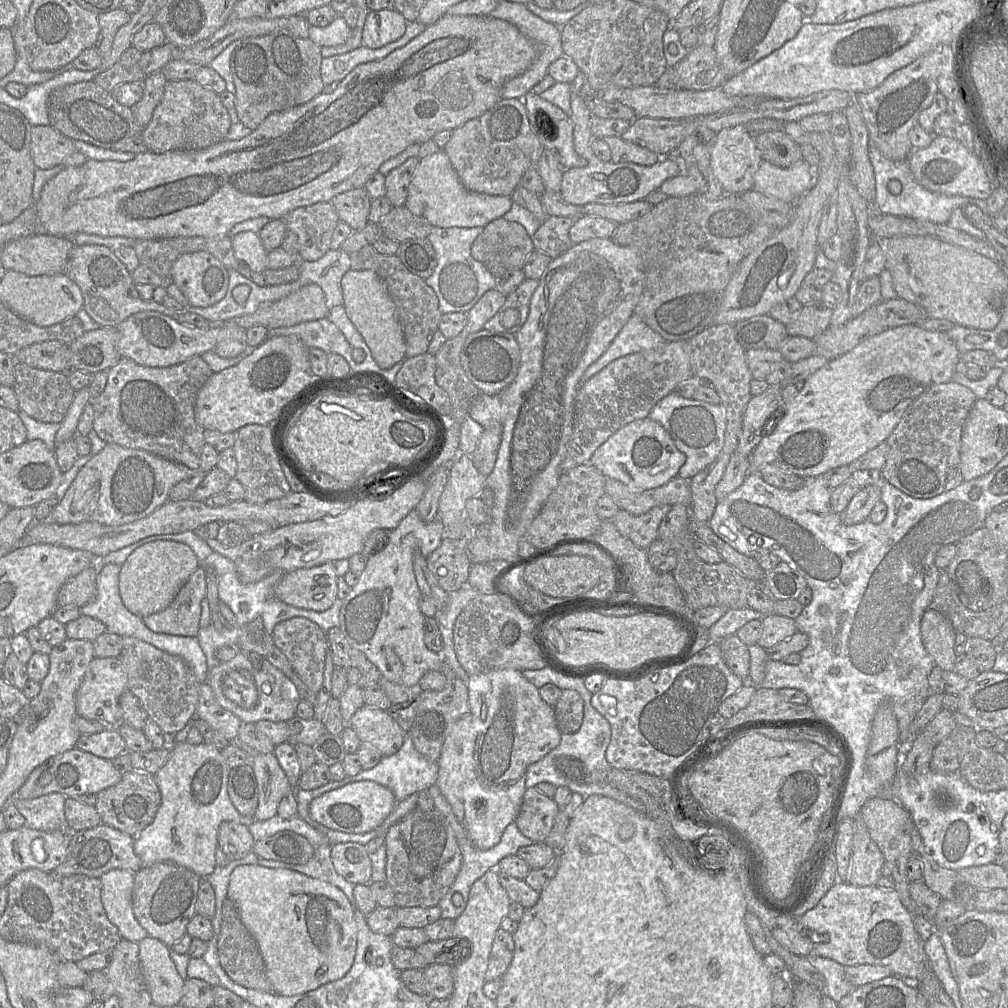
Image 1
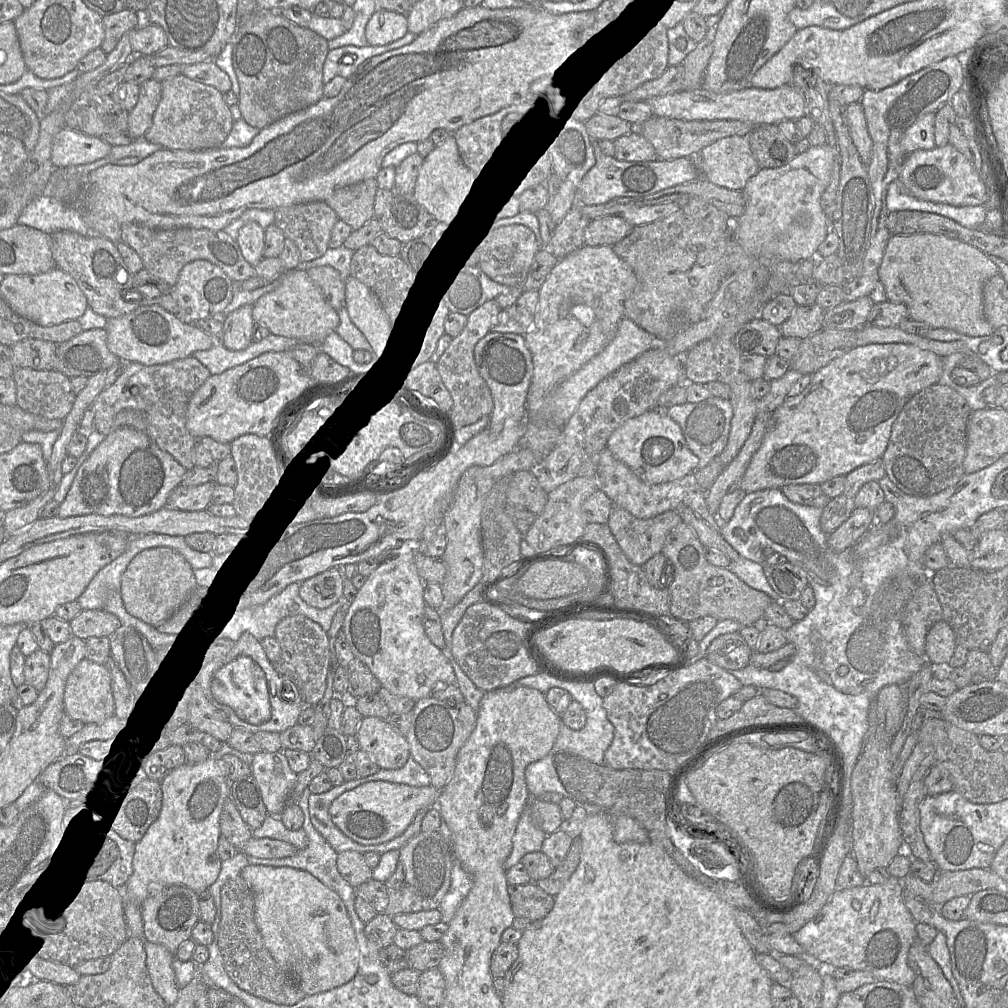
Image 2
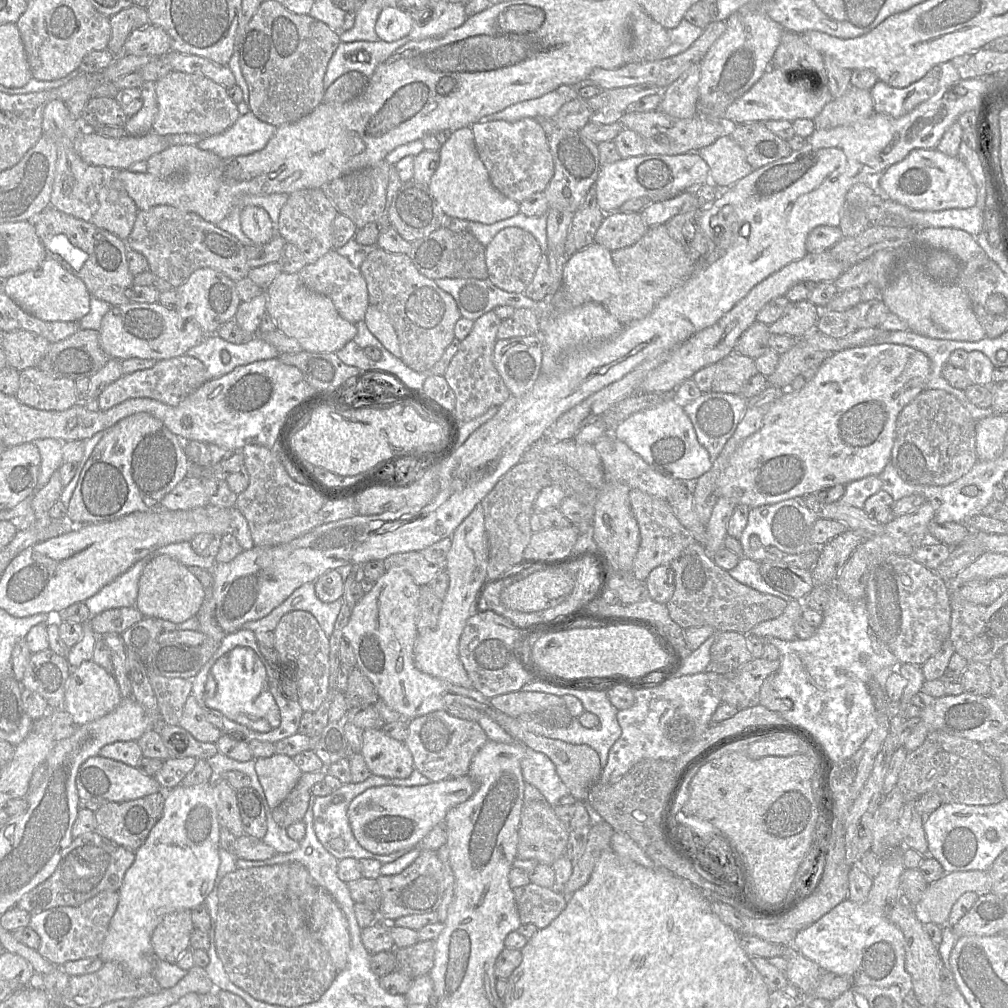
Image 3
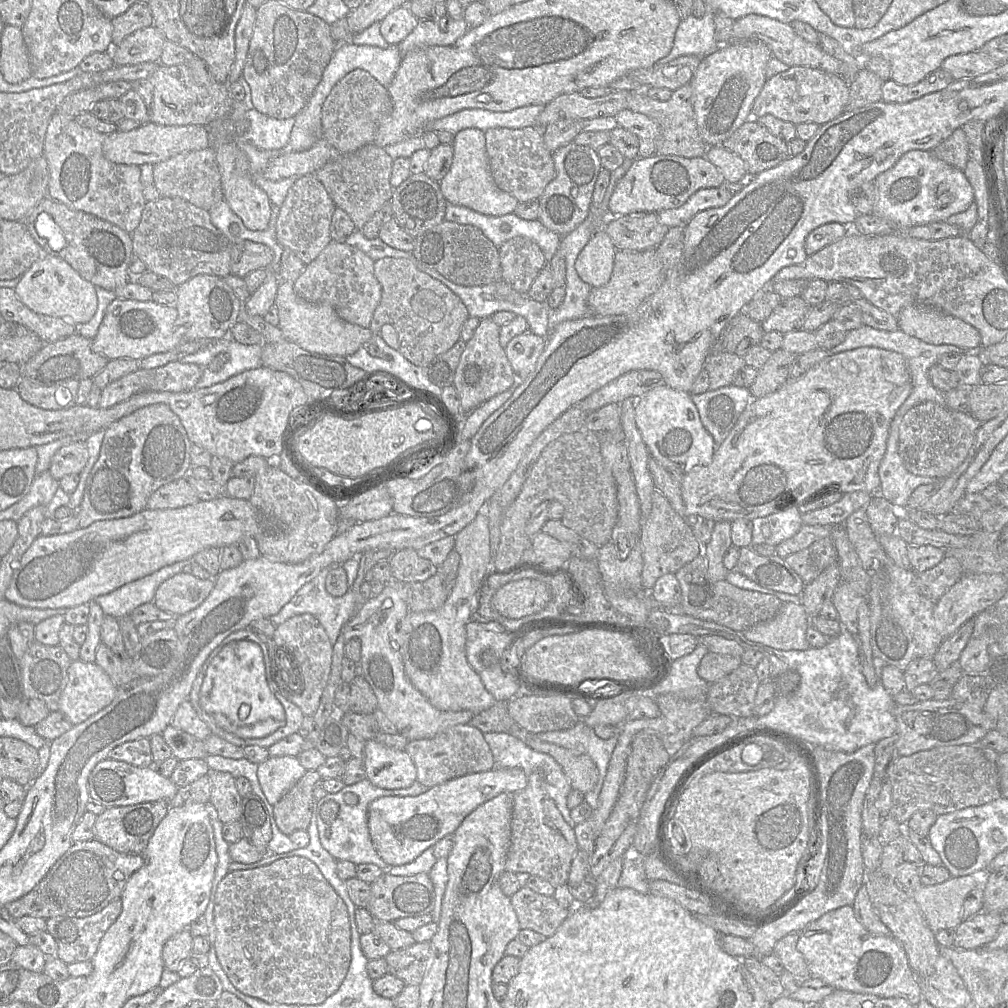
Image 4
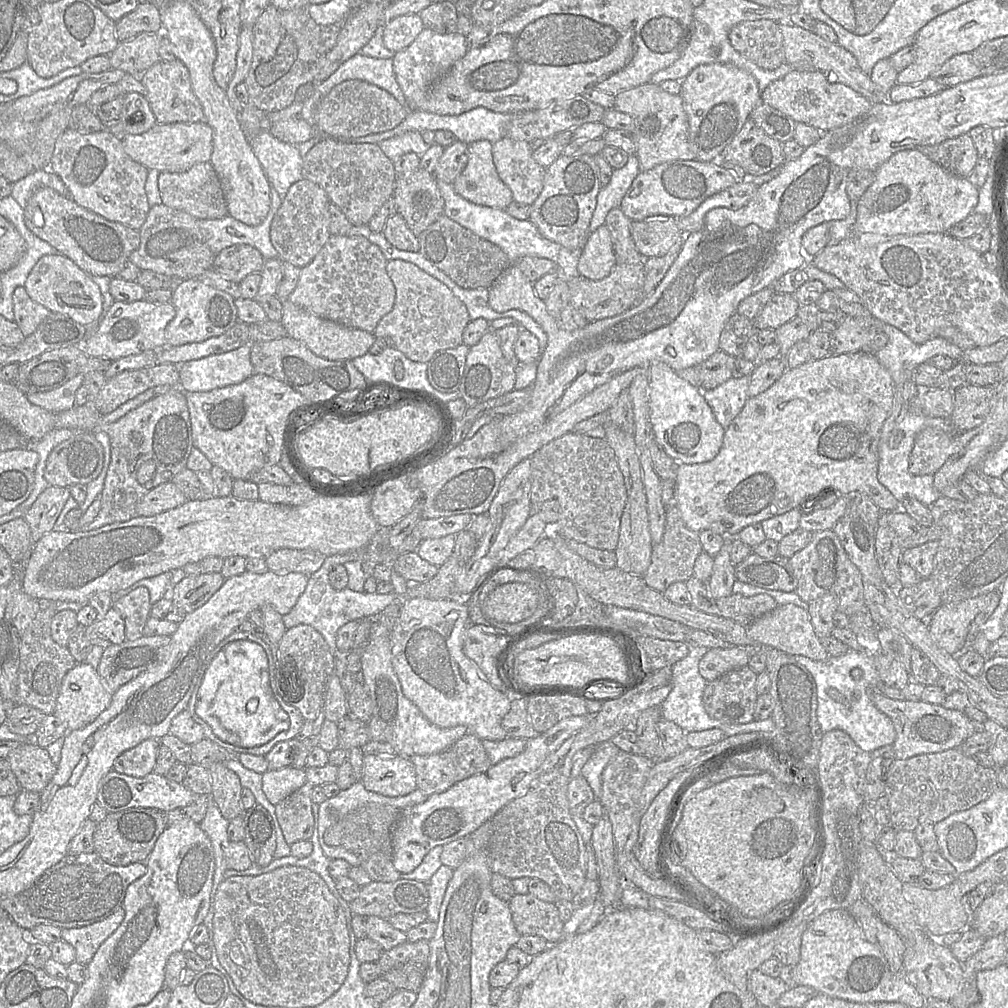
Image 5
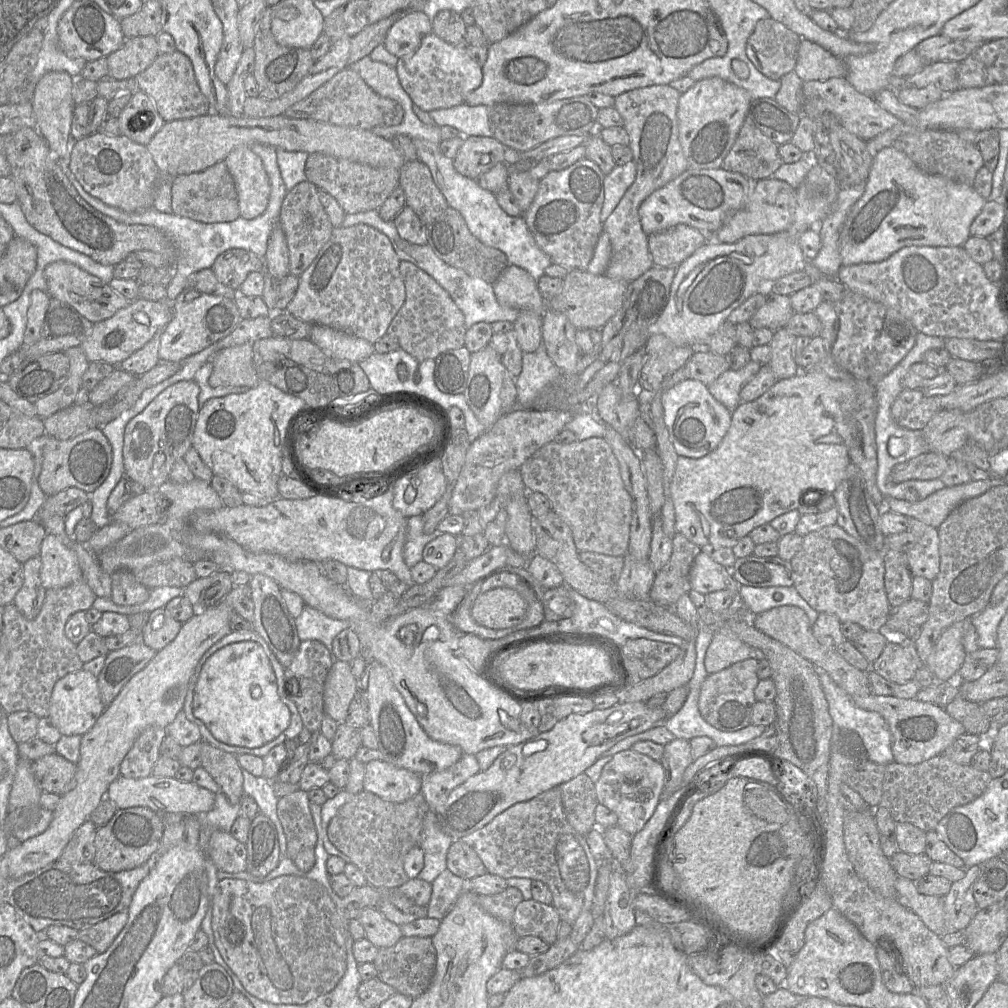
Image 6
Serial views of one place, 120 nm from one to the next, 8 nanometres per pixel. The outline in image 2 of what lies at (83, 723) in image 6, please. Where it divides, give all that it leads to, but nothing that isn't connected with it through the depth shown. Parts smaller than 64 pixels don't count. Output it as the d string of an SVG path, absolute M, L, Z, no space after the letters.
M83 659L69 675L64 692L66 715L87 723L104 723L119 715L116 707L112 680L105 665Z

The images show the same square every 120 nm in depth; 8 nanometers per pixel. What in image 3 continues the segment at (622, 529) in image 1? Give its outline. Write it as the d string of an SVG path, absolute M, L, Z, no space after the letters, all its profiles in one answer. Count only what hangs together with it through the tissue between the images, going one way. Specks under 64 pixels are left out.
M630 489L629 500L640 531L640 545L632 573L637 579L645 581L654 568L670 565L684 549L696 541L674 515L667 500L651 496L639 489Z

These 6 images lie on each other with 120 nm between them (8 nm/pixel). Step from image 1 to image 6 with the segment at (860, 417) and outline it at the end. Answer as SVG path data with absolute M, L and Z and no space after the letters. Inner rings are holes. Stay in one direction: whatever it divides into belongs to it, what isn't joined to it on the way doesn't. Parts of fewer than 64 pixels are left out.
M804 369L790 378L779 379L765 393L753 401L741 402L731 415L730 427L720 444L712 452L701 458L678 456L676 469L670 483L669 494L675 510L675 530L688 540L703 547L706 544L733 548L739 539L748 535L754 528L771 522L776 517L798 509L809 493L832 493L846 474L850 458L848 448L856 434L855 415L859 410L859 394L856 380L862 378L832 378L819 369ZM1002 478L971 480L968 483L947 487L917 502L884 497L884 509L914 517L938 529L948 515L961 503L977 497L1003 482Z

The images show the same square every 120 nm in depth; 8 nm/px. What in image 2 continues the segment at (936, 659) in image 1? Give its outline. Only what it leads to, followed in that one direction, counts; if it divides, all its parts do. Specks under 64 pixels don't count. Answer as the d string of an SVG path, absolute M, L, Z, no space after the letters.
M943 619L929 629L925 642L925 658L931 664L945 667L956 648L956 636L950 625Z

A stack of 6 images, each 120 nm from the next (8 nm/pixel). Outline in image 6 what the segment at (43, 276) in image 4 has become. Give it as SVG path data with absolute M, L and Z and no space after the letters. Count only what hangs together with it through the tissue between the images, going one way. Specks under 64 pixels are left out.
M64 261L53 262L46 266L44 276L47 282L46 292L49 296L70 305L92 324L112 317L118 310L132 302L114 291L98 277L87 273L72 263Z

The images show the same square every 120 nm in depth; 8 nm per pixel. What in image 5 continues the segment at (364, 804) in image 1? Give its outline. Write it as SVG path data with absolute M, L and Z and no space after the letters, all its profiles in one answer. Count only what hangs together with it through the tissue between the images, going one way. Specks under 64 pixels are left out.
M589 714L564 718L544 733L527 740L524 751L517 756L461 780L442 793L430 795L421 804L402 809L392 835L393 865L396 870L400 873L412 872L433 847L469 836L507 803L524 796L539 775L545 759L571 735L585 727L590 718Z

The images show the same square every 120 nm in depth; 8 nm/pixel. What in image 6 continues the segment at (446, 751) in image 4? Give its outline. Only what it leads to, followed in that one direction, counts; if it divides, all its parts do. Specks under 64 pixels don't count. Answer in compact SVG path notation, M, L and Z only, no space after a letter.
M463 754L451 767L421 776L421 793L429 809L438 813L445 805L450 793L467 779L480 772L475 755Z

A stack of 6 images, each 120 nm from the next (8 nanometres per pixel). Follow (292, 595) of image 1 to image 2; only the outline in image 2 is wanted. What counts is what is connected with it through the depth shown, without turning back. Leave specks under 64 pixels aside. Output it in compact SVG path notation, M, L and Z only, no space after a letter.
M337 567L319 573L300 585L299 595L308 605L324 609L343 597L343 580Z

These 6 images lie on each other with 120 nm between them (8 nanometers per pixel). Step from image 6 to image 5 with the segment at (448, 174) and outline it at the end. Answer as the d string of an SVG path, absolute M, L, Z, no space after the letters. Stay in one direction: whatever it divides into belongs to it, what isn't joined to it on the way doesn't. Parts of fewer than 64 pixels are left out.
M437 179L439 191L445 201L444 215L477 236L497 245L511 263L525 256L546 258L556 263L558 272L566 281L579 277L577 265L582 250L571 250L544 238L530 220L518 220L505 210L474 204L456 193L450 183Z

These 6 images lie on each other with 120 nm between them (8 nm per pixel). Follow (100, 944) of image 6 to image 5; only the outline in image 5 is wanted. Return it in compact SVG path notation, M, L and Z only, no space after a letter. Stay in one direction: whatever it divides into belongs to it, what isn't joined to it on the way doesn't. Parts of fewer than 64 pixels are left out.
M123 906L108 918L93 924L61 930L61 939L75 949L75 962L87 965L100 945L118 928L125 918Z

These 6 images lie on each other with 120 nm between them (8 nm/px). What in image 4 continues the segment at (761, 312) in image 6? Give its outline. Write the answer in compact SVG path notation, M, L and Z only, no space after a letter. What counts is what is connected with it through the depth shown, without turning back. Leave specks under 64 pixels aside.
M801 296L782 298L778 306L761 325L764 332L777 331L782 334L802 330L801 326L811 306Z

